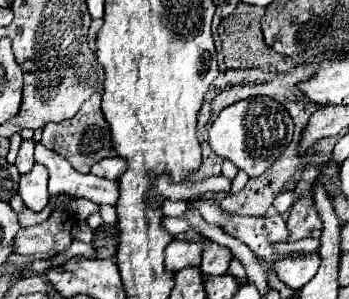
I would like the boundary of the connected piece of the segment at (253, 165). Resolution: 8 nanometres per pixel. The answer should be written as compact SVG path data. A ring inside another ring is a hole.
M254 96L240 100L218 114L210 128L208 144L216 156L230 160L238 170L244 170L250 176L260 176L288 148L292 142L292 132L294 122L290 114L274 98Z

